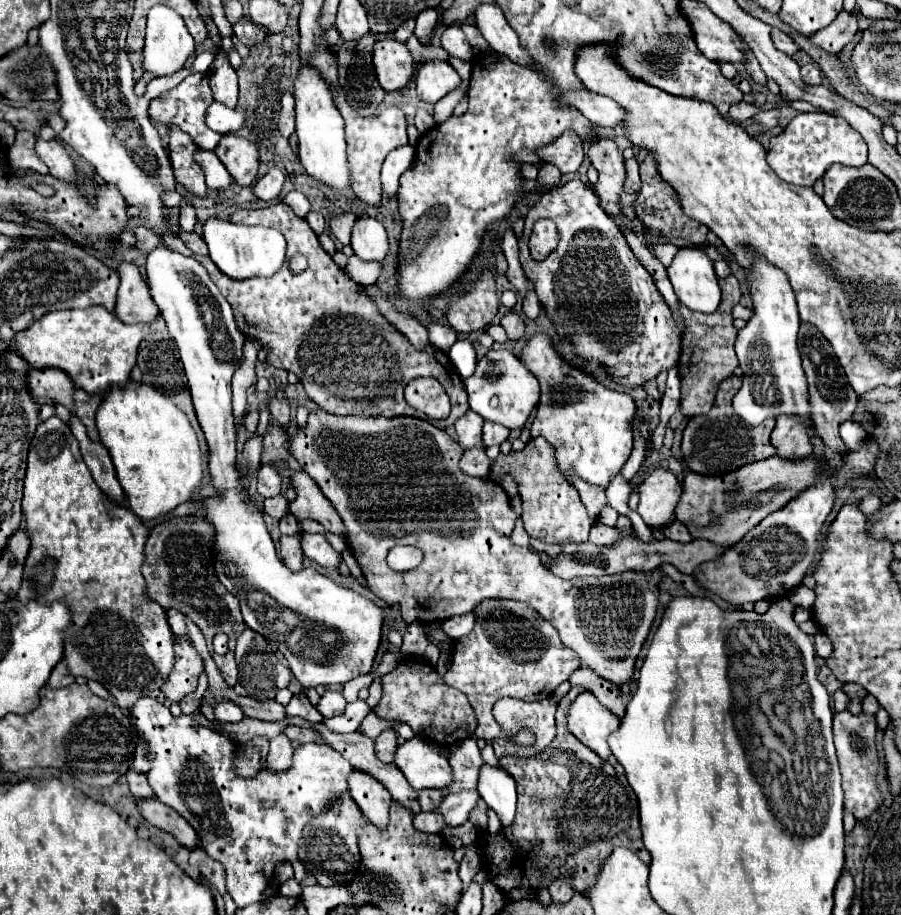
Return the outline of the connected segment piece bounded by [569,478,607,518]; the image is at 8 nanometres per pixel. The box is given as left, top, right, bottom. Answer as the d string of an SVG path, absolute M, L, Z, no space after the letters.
M571 478L569 482L579 490L581 502L585 504L589 516L591 518L597 518L597 514L601 512L601 508L607 504L605 490L603 488L597 488L597 486L589 486L585 480L579 480L579 478Z

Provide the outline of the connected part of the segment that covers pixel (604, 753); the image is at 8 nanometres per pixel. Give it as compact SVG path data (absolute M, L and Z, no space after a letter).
M591 692L579 694L567 714L567 728L601 760L611 758L607 738L619 728L619 724L619 718L603 708Z

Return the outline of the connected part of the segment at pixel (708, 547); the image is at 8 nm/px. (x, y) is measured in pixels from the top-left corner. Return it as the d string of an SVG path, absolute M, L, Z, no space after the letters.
M619 516L617 520L617 528L623 532L623 538L617 540L611 546L593 546L591 542L583 542L583 544L561 544L563 552L561 556L557 556L555 560L551 560L551 572L559 578L577 578L577 576L605 576L605 574L621 574L627 570L635 570L635 572L651 572L655 570L661 562L669 562L673 564L677 570L681 570L683 574L693 574L693 570L709 560L717 560L721 556L721 552L725 552L725 546L717 546L711 544L707 540L693 540L689 544L681 544L681 542L673 542L673 540L653 540L651 544L641 542L637 536L633 536L633 528L627 516Z

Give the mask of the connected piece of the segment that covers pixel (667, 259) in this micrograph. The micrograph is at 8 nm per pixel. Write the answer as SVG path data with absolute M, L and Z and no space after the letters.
M649 242L647 246L651 246L653 250L655 250L655 256L659 258L659 262L663 264L663 266L669 266L671 262L673 262L673 258L675 258L675 254L679 252L679 246L675 246L675 244L669 244L669 242L665 242L665 244L661 244L661 242Z

